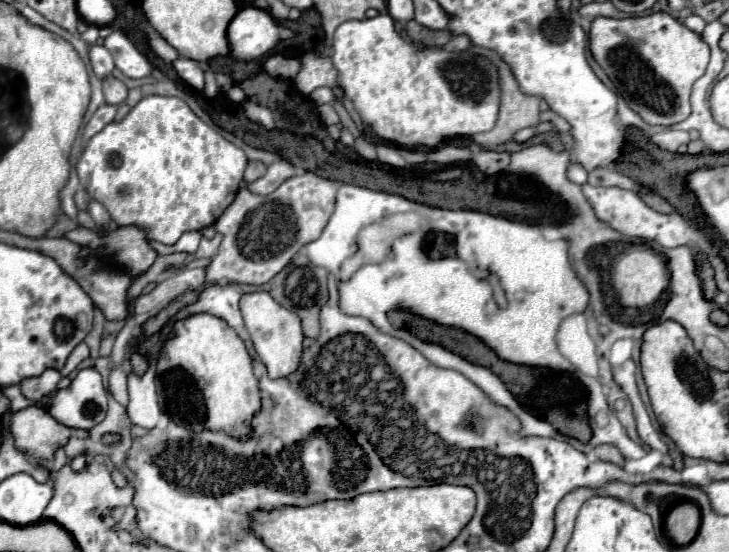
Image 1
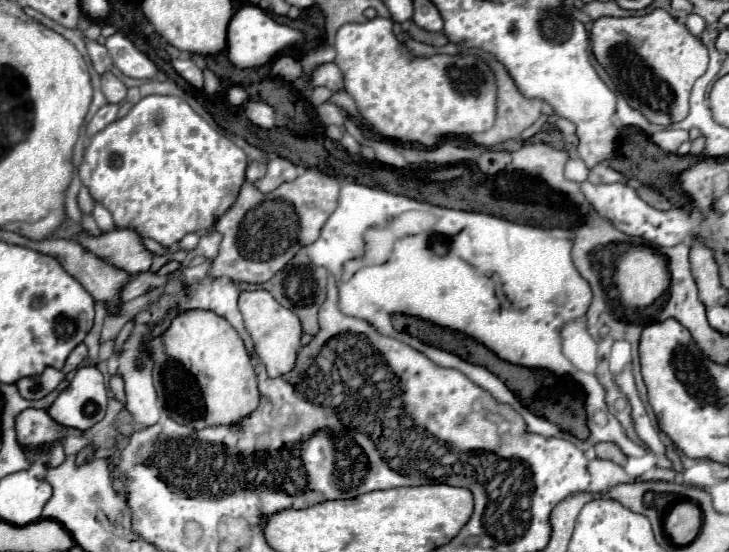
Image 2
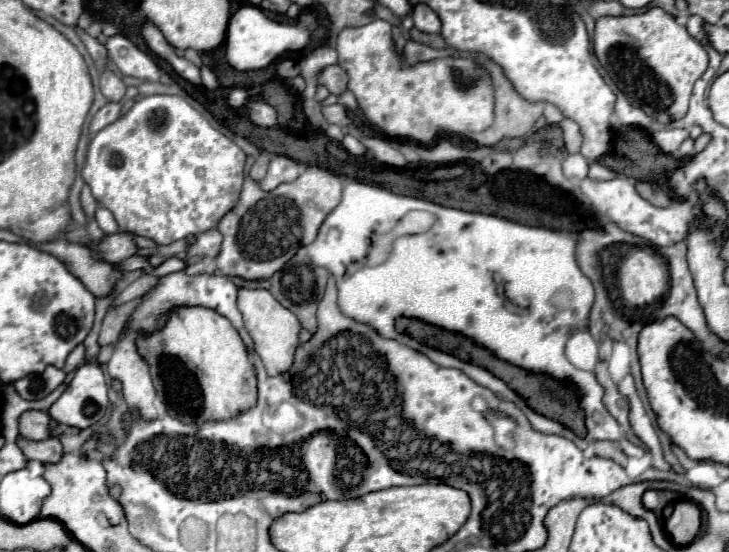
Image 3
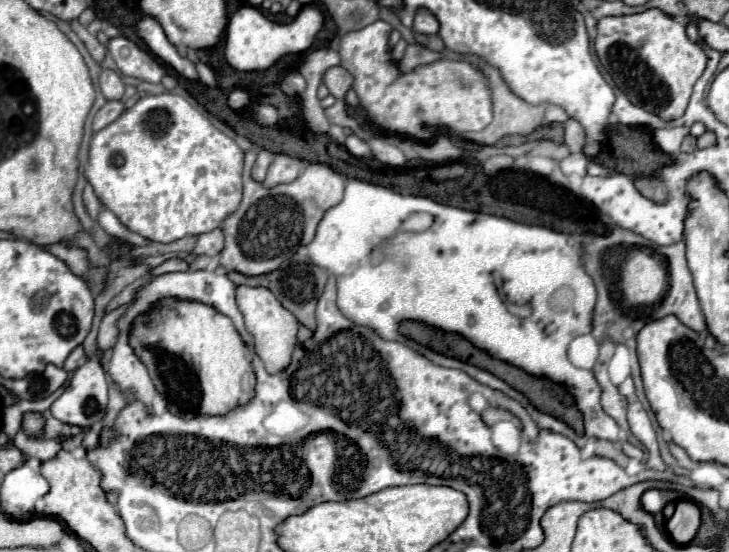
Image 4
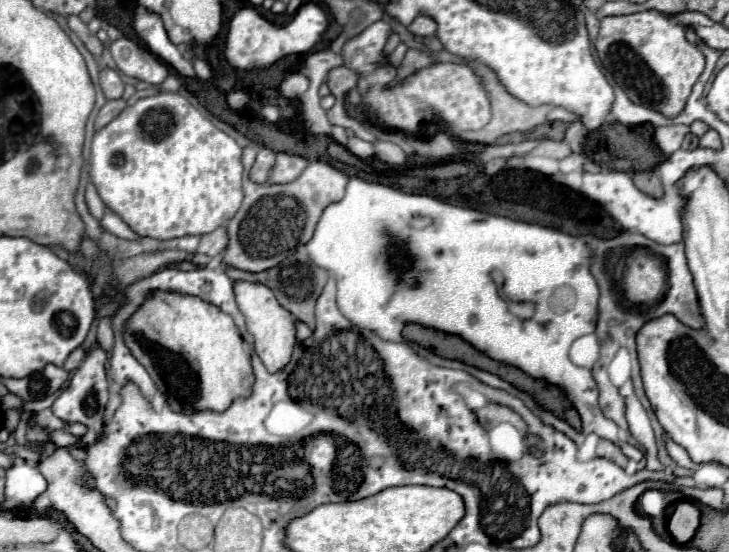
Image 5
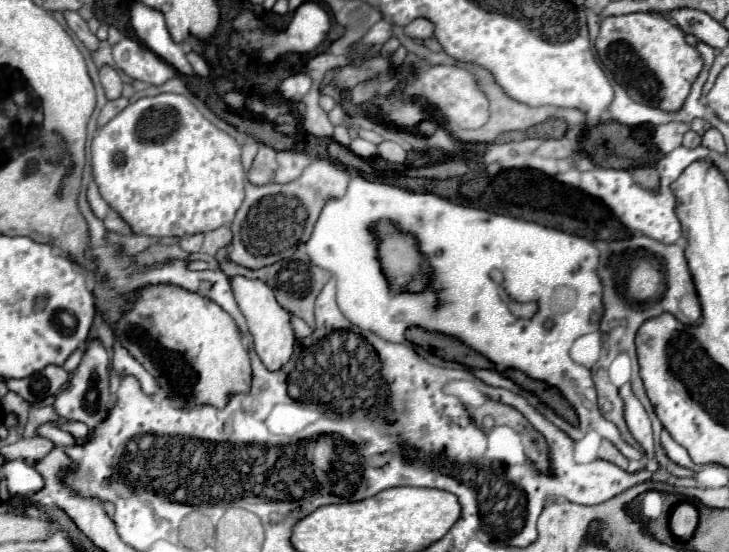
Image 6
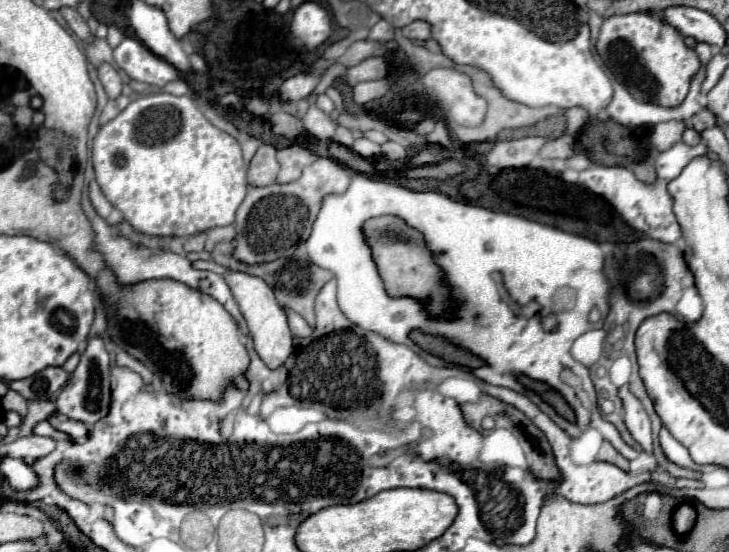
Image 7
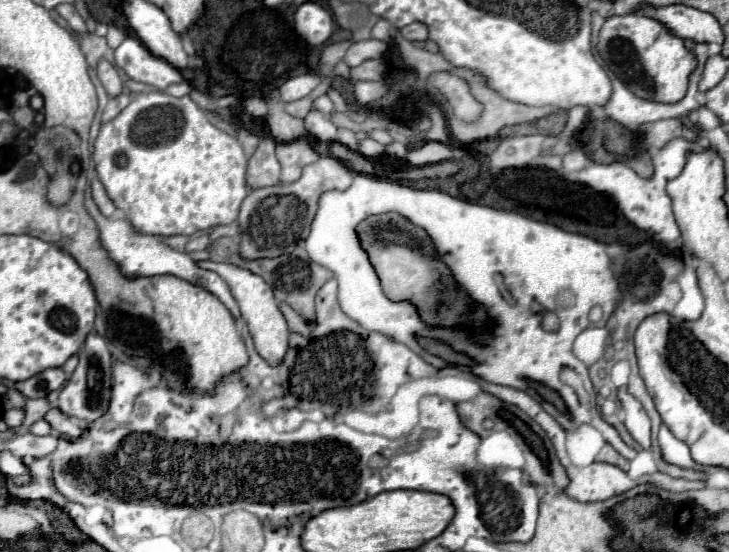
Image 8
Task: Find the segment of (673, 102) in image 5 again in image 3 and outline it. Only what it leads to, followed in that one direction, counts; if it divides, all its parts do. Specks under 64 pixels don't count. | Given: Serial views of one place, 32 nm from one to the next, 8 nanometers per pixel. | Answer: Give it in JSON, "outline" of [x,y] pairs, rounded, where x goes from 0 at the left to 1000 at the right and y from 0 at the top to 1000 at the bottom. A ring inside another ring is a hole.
{"outline":[[[908,14],[853,33],[823,33],[815,51],[815,98],[867,192],[881,196],[900,221],[919,225],[944,203],[952,149],[968,130],[968,87]]]}

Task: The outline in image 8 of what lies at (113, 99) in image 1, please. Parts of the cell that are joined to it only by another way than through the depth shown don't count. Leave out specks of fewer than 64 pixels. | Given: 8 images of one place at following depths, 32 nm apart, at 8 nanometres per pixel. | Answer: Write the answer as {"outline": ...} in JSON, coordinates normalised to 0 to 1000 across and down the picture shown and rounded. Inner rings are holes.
{"outline":[[[137,109],[132,130],[134,130],[134,141],[137,141],[140,156],[145,159],[148,174],[151,174],[151,178],[159,178],[159,174],[167,167],[167,141],[165,141],[162,127],[159,127],[151,112]]]}

